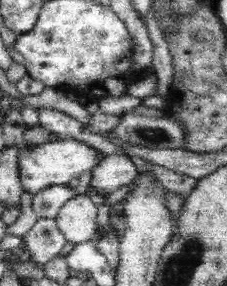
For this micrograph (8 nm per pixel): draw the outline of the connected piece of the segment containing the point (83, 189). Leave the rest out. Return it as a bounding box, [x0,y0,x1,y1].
[33,171,91,218]

